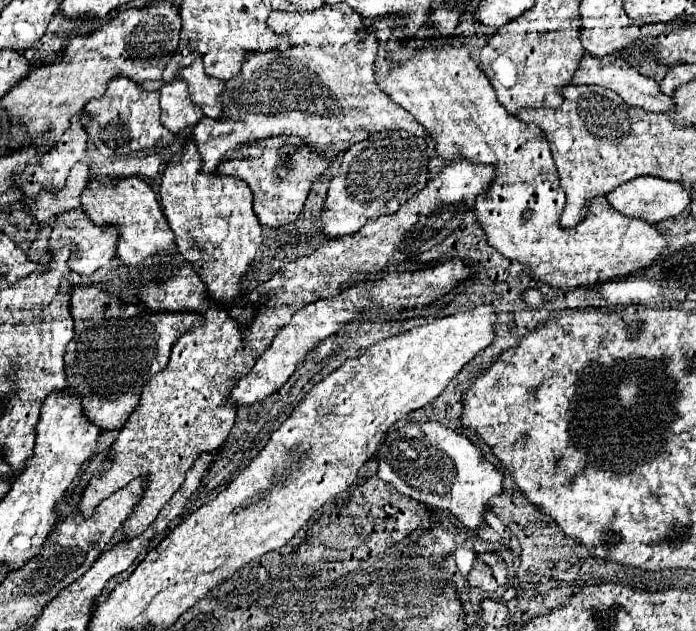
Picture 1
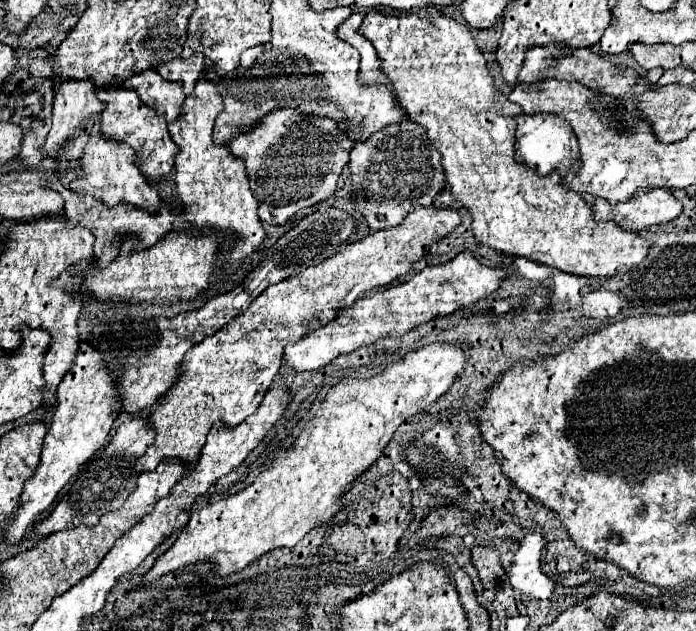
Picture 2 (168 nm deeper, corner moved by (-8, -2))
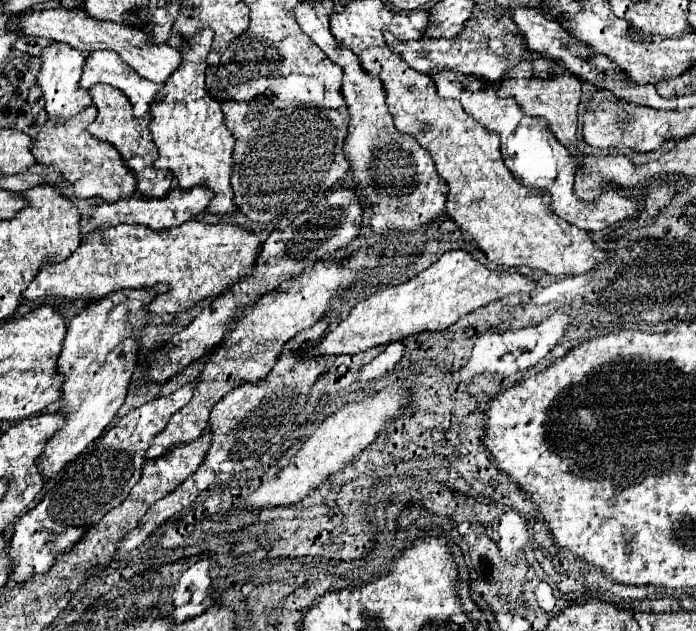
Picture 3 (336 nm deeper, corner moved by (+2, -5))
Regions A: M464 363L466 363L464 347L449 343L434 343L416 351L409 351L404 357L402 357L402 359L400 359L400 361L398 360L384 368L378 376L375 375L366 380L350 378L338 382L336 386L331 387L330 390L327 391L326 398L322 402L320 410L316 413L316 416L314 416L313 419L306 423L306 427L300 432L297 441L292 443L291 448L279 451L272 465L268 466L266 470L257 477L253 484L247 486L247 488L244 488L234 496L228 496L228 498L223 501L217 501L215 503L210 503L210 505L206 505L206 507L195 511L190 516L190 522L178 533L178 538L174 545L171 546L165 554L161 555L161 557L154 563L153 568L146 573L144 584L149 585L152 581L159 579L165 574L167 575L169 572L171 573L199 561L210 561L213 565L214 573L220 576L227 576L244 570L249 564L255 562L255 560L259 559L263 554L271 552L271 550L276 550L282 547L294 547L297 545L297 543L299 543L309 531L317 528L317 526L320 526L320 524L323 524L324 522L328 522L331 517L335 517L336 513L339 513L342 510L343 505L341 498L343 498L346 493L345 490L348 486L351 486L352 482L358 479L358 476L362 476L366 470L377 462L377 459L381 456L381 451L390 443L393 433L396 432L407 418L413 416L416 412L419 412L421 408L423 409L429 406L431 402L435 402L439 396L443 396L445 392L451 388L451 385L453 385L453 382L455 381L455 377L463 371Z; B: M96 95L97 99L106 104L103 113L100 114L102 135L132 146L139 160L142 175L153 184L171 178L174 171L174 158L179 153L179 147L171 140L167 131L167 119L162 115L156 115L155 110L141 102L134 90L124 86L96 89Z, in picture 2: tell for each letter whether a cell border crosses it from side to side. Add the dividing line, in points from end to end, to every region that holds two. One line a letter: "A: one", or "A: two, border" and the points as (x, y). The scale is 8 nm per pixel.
A: one
B: one

